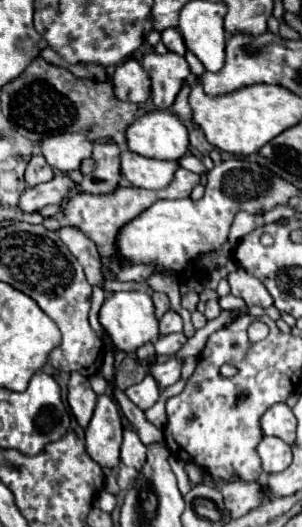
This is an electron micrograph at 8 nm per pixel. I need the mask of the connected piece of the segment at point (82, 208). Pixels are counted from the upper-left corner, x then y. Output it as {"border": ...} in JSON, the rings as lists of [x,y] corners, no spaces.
{"border":[[[182,167],[176,169],[174,179],[168,187],[158,189],[158,191],[146,191],[146,189],[138,189],[138,187],[116,187],[112,193],[102,193],[102,195],[94,195],[94,193],[76,193],[74,197],[70,197],[64,207],[64,223],[70,227],[80,229],[90,241],[94,241],[94,245],[98,247],[100,259],[104,269],[112,275],[114,281],[134,281],[134,283],[146,283],[154,273],[158,273],[154,263],[138,263],[138,265],[126,265],[124,259],[118,255],[118,233],[120,229],[130,223],[132,219],[136,219],[140,213],[144,213],[150,205],[154,205],[160,199],[182,199],[182,197],[190,197],[194,185],[200,183],[200,177],[196,173],[190,173]]]}

